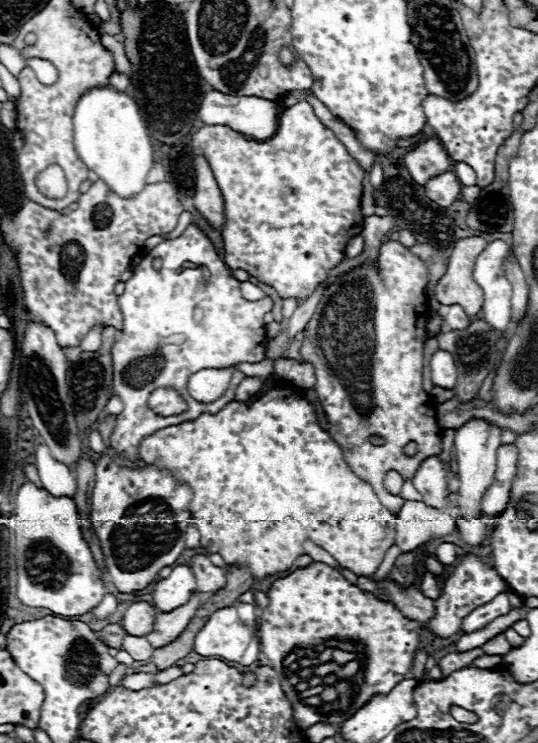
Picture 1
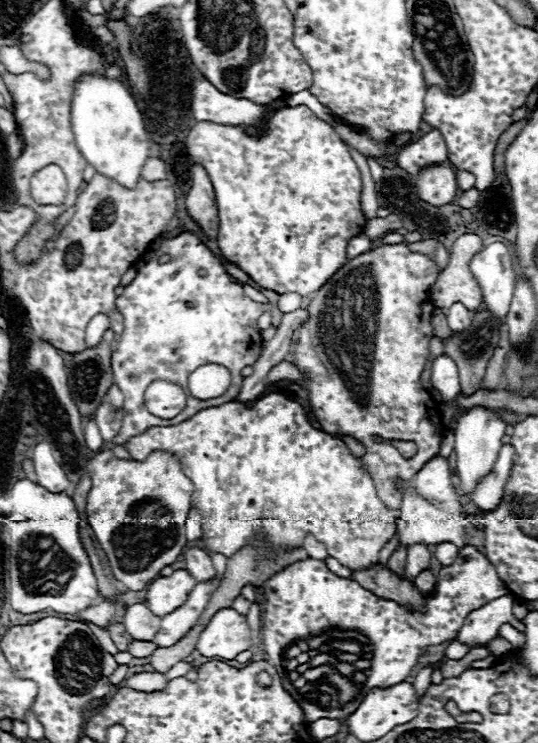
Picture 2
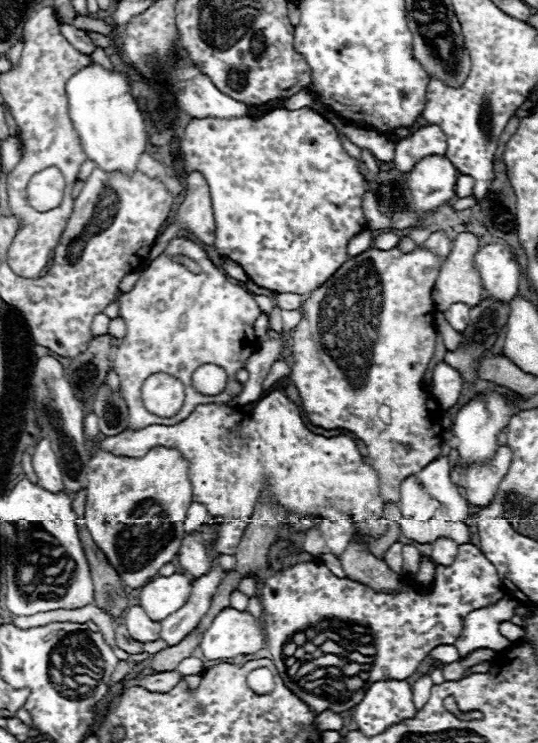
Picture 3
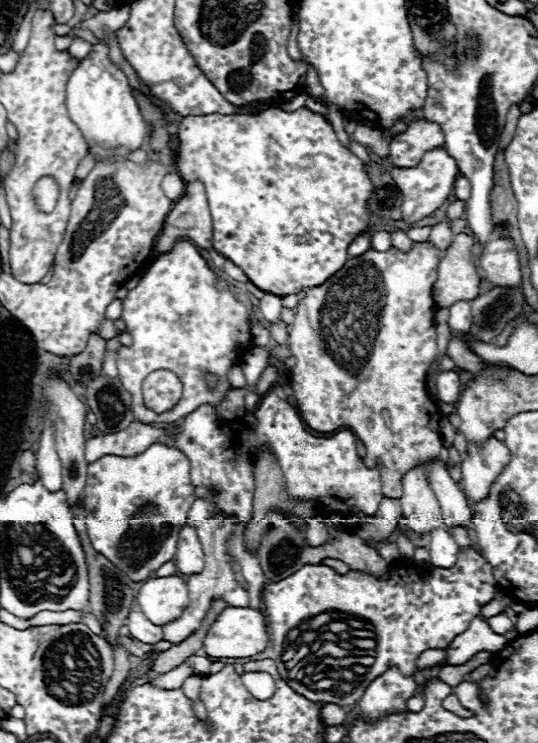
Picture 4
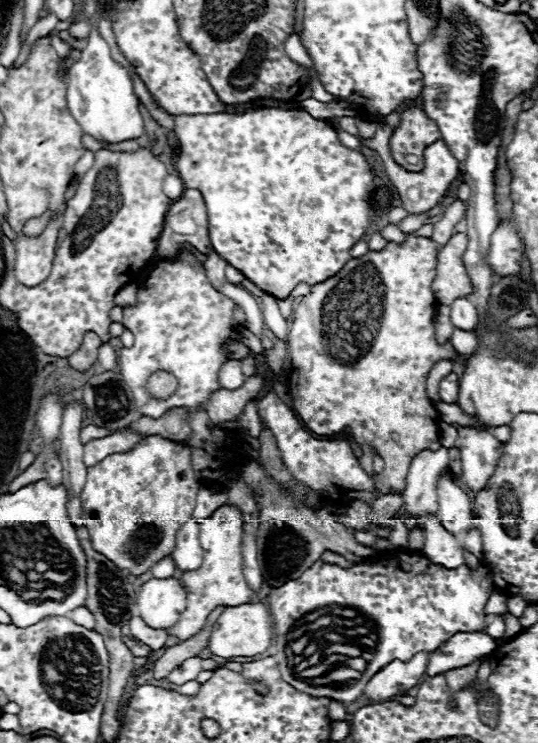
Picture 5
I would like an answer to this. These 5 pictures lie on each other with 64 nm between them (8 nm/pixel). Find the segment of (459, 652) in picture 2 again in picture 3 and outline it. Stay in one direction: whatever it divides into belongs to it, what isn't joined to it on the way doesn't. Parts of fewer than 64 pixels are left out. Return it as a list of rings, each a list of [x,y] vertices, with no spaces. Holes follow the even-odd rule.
[[[444,644],[444,646],[438,646],[438,648],[434,648],[432,650],[432,656],[436,658],[436,660],[440,660],[440,662],[456,662],[458,658],[460,658],[460,654],[458,654],[458,650],[456,650],[456,646],[454,644]]]

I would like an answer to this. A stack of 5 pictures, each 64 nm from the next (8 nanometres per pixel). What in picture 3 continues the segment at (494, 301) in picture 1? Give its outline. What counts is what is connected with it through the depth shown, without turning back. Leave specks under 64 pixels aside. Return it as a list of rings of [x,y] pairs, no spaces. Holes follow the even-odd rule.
[[[506,244],[482,246],[474,256],[474,268],[480,274],[486,296],[498,302],[510,302],[516,296],[520,268]]]

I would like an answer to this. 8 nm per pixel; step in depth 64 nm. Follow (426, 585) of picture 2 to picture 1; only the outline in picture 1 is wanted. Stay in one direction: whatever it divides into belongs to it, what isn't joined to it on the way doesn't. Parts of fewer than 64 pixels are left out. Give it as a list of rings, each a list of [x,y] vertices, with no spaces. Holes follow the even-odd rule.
[[[426,572],[426,574],[422,576],[420,590],[422,590],[422,594],[428,596],[428,598],[438,598],[438,596],[440,596],[440,588],[438,588],[438,584],[436,584],[436,576],[430,574],[430,572]]]

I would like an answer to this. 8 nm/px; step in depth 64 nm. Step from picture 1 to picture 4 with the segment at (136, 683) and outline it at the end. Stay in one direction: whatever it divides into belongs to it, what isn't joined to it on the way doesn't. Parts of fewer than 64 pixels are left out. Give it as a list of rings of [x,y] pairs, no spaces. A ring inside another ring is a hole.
[[[182,664],[166,674],[158,674],[150,684],[162,690],[174,690],[174,688],[180,688],[188,676],[192,676],[192,670],[186,664]]]

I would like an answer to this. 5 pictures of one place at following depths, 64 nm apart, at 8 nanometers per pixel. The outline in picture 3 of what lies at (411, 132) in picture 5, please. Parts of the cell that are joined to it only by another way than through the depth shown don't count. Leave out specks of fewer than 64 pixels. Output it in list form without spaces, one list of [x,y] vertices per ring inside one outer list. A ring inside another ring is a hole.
[[[438,126],[418,128],[410,138],[396,142],[394,164],[400,172],[412,170],[426,156],[444,156],[446,136]]]

